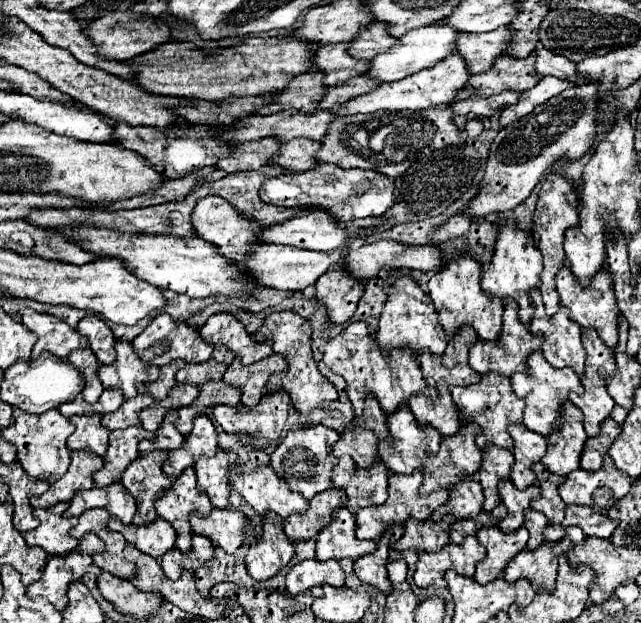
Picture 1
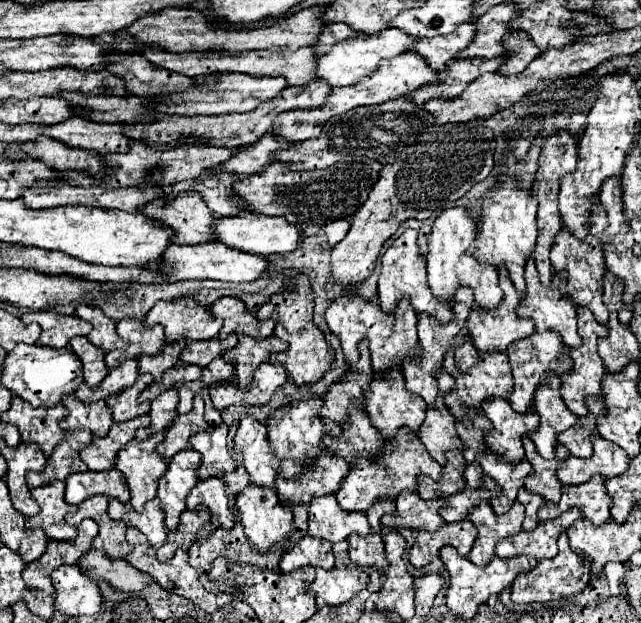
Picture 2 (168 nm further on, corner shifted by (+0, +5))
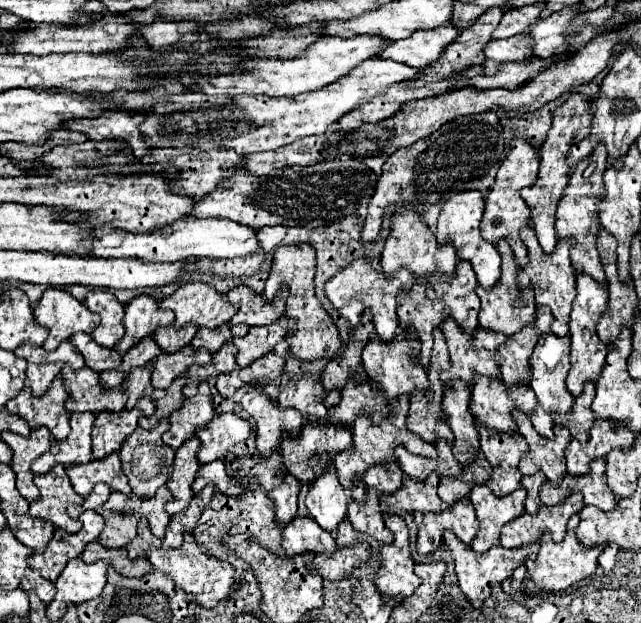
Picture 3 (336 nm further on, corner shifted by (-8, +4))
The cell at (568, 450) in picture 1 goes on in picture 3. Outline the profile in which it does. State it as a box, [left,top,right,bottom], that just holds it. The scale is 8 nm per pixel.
[530,332,574,438]

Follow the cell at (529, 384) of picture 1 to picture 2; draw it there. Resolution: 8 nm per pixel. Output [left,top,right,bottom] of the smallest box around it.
[508,331,572,413]

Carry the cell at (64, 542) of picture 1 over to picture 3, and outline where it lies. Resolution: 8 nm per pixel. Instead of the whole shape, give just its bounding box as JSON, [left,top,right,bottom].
[30,466,84,532]

